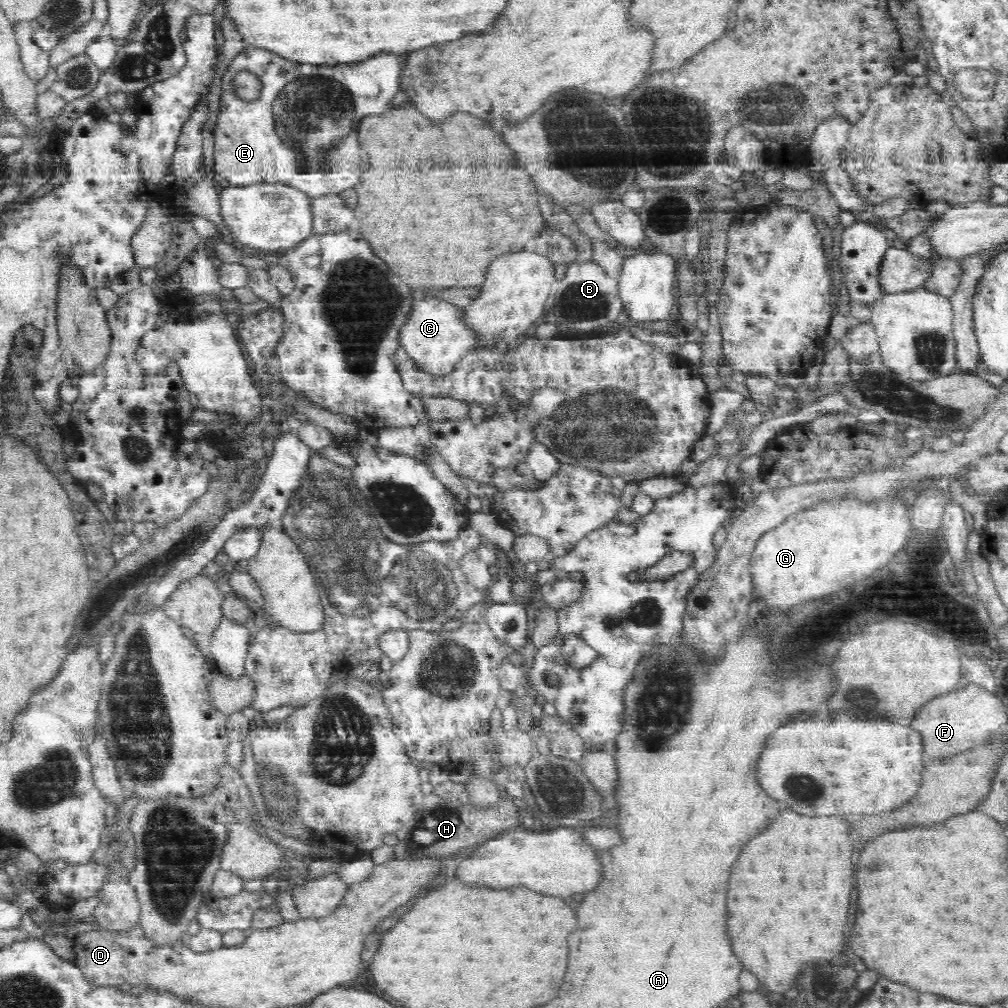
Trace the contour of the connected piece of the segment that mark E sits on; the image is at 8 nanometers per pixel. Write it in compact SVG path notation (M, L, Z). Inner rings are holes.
M246 44L236 54L221 78L219 112L214 126L214 173L219 189L250 184L284 184L304 192L309 198L339 195L358 184L360 146L356 142L356 124L368 114L380 114L390 108L392 98L401 89L406 54L378 52L364 62L308 64L294 62L272 51ZM238 70L251 70L263 82L258 100L240 101L232 96L232 76Z

